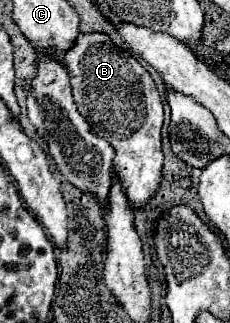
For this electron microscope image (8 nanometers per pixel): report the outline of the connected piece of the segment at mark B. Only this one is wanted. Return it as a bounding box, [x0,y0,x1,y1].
[64,32,164,212]

